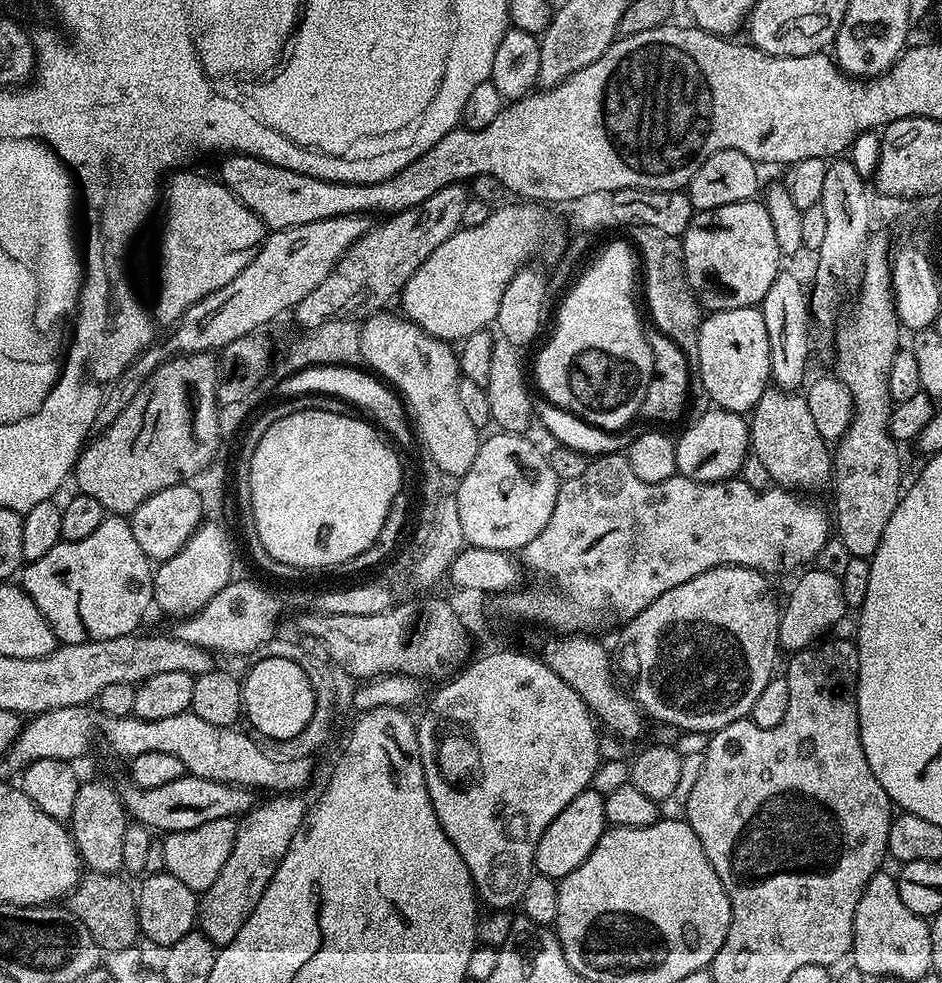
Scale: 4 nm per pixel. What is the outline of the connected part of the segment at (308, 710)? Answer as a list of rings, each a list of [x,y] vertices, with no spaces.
[[[288,658],[257,659],[256,665],[242,676],[243,715],[248,724],[267,738],[290,739],[306,730],[314,715],[314,687],[306,672]]]

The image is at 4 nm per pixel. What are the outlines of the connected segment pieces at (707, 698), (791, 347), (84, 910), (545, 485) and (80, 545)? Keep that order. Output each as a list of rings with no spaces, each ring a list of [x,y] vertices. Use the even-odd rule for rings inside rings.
[[[735,566],[711,568],[702,574],[698,574],[698,578],[690,578],[690,582],[682,582],[682,586],[674,586],[674,590],[666,590],[666,594],[654,598],[654,602],[650,602],[650,606],[646,606],[646,610],[642,610],[637,616],[631,617],[621,627],[625,628],[620,632],[618,676],[628,695],[639,706],[645,717],[651,718],[653,716],[654,719],[661,720],[659,722],[661,725],[672,725],[685,733],[688,731],[711,734],[730,722],[745,719],[751,713],[754,702],[758,702],[758,694],[762,694],[762,690],[766,690],[766,682],[772,680],[774,675],[772,663],[776,660],[776,652],[778,653],[780,642],[778,626],[780,625],[781,605],[778,600],[776,604],[775,598],[772,597],[772,592],[768,589],[768,580],[769,577],[765,573],[754,568],[737,568]]]
[[[782,270],[771,283],[770,290],[766,290],[766,298],[758,307],[762,322],[766,322],[766,338],[770,338],[771,383],[787,392],[803,389],[806,384],[804,375],[808,372],[808,354],[812,350],[812,336],[808,331],[814,328],[806,284],[794,273]]]
[[[89,871],[67,897],[66,907],[90,930],[94,942],[105,953],[111,954],[131,949],[140,936],[140,923],[136,909],[136,892],[120,874]]]
[[[497,431],[496,436],[481,439],[478,454],[466,474],[459,477],[460,484],[454,489],[458,502],[458,514],[462,521],[462,534],[465,541],[473,548],[498,550],[499,552],[519,553],[528,545],[546,522],[550,522],[550,513],[554,511],[554,502],[558,498],[560,480],[550,470],[547,455],[529,437],[514,432]]]
[[[105,515],[102,526],[94,530],[94,534],[82,538],[78,542],[61,540],[54,550],[42,554],[42,558],[31,561],[23,569],[22,587],[29,598],[42,610],[46,622],[54,630],[57,641],[65,644],[81,644],[87,640],[109,640],[133,635],[136,628],[144,620],[144,611],[153,607],[152,578],[153,561],[143,553],[134,538],[131,523],[123,516]]]

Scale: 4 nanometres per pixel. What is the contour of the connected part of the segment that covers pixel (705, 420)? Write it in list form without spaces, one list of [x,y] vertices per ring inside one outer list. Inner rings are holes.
[[[718,407],[701,412],[695,418],[697,420],[681,436],[675,437],[677,473],[681,476],[688,476],[692,480],[700,480],[703,484],[733,479],[739,473],[742,462],[750,455],[748,420],[741,413],[727,412],[724,408]]]

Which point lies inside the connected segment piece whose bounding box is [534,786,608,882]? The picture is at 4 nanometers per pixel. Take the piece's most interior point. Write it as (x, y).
(570, 839)

